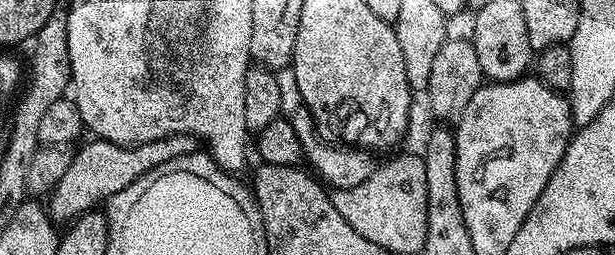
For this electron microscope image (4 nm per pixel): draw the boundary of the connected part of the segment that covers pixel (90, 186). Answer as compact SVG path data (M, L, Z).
M172 135L159 141L140 143L138 147L121 147L99 138L94 138L92 142L74 154L71 165L67 165L67 173L63 173L59 185L52 192L52 214L58 220L72 221L78 215L84 215L86 211L94 210L119 193L119 189L127 189L127 185L131 185L145 172L163 165L171 158L190 154L194 150L195 139L192 135Z

